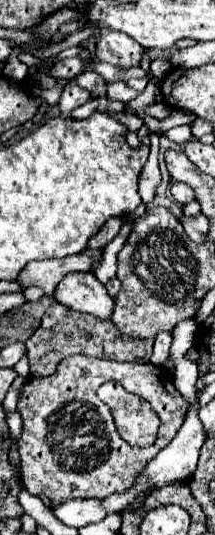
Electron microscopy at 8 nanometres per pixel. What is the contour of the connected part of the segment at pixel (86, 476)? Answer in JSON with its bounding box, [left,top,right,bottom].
[17,356,187,508]

